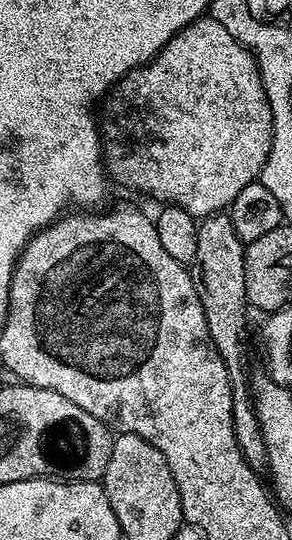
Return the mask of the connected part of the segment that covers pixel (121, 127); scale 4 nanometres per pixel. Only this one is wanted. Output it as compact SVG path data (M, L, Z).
M201 18L193 24L188 24L171 42L164 45L155 60L150 60L136 71L128 73L123 81L116 85L107 104L108 117L105 120L103 117L99 121L99 126L104 163L111 179L121 180L126 187L137 188L138 191L145 192L156 200L164 200L160 202L165 205L177 204L179 208L197 218L223 213L227 209L224 208L227 204L235 205L244 187L259 177L272 149L272 111L268 105L268 95L260 77L260 67L256 64L256 57L244 45L237 42L234 34L226 30L226 26L222 26L217 20L211 18Z

